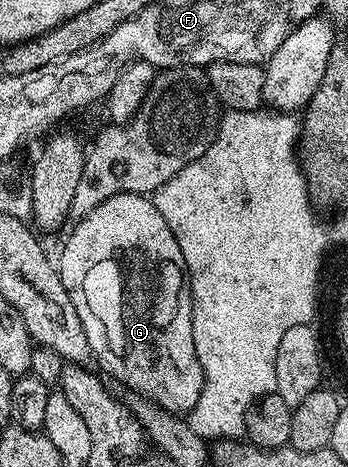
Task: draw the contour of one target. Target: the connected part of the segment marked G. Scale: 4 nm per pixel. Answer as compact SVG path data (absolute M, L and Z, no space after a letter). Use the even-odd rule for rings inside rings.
M115 194L76 223L79 224L68 237L63 256L57 259L57 270L77 309L77 317L81 317L88 348L119 359L136 396L146 397L175 416L186 416L203 392L203 370L193 345L191 285L177 237L165 225L165 217L161 217L154 202L141 195Z

